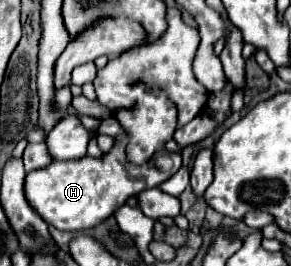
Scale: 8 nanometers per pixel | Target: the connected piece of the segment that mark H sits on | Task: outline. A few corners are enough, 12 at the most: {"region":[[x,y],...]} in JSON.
{"region":[[127,135],[101,157],[27,173],[33,209],[61,231],[91,229],[175,175],[181,153],[143,165]]}

